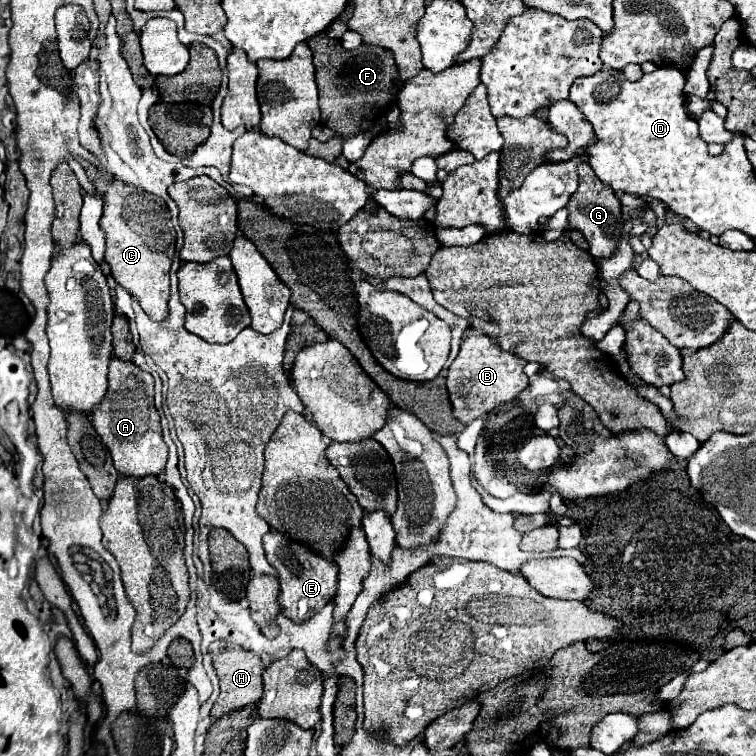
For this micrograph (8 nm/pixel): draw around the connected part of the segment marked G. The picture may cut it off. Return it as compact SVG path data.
M582 162L578 164L578 190L572 194L570 202L568 202L568 226L576 228L584 234L584 238L590 244L590 254L598 260L598 258L606 258L610 256L610 252L614 252L620 234L624 232L624 222L620 216L620 200L616 198L616 194L612 192L610 186L606 186L604 182L598 180L598 176L594 174L594 170L590 168L590 164Z

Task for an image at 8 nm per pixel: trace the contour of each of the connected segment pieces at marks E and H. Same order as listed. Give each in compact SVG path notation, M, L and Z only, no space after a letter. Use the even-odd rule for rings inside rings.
M268 532L264 536L264 550L268 562L278 572L280 582L280 612L292 620L294 624L302 624L310 620L314 614L318 614L328 602L334 600L338 594L338 568L336 564L330 564L328 560L322 560L320 556L312 554L308 548L286 540L280 532Z
M214 642L210 652L212 652L212 664L220 678L220 696L214 702L210 716L214 720L218 720L220 716L226 716L234 710L242 710L246 706L256 706L262 698L262 672L264 672L262 660L256 658L254 654L246 652L240 646L232 646L232 644L224 644L224 642Z

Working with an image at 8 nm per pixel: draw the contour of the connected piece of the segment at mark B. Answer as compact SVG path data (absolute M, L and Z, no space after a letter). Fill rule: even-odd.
M468 330L466 340L462 342L458 358L448 368L446 388L452 402L452 412L462 424L470 424L474 418L494 410L502 402L514 400L526 386L528 376L524 374L526 362L514 354L498 350L496 344L478 330Z

